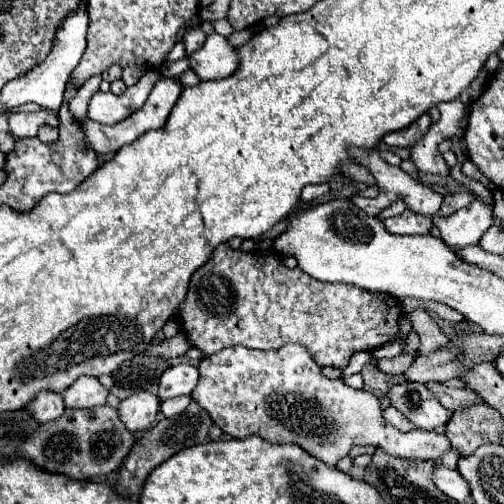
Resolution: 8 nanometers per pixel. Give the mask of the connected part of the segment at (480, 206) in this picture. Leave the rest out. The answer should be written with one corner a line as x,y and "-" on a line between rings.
475,199
469,207
463,207
449,217
435,217
433,223
441,229
441,239
451,249
475,245
493,225
493,207

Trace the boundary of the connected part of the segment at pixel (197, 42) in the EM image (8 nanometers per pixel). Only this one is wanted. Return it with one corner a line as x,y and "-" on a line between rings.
201,27
191,29
191,31
185,35
185,39
183,39
185,53
187,53
187,55
189,55
189,53
195,53
197,49
203,47
203,43
205,43
205,33
203,33
203,29
201,29

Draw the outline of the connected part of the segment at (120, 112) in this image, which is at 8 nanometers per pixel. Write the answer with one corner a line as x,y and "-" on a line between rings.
147,71
145,77
133,85
133,87
127,87
125,93
121,95
115,95
115,93
103,93
103,91
97,91
89,103
89,119
93,121
99,121
99,123
105,123
105,125
115,125
123,119
127,119
129,115
133,115
135,111
139,111
149,95
149,91
153,89
153,85
157,83
157,79
161,77
161,73
157,71

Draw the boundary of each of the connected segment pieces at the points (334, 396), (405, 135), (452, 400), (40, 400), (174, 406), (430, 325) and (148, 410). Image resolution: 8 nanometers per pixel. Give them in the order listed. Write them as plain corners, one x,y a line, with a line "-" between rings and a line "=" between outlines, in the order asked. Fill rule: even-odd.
283,345
283,349
257,351
249,347
227,347
213,357
205,357
199,363
199,383
191,393
193,401
201,405
213,419
213,423
227,435
243,439
257,435
269,443
295,443
303,447
313,457
327,465
335,465
339,459
347,457
355,445
375,445
385,453
403,459
433,459
439,461
449,449
449,439
439,431
415,429
401,433
383,421
383,411
379,399
365,389
353,389
343,383
343,379
327,379
321,367
313,361
313,355
303,345
=
423,115
423,117
419,117
417,121
413,121
413,125
409,125
407,129
389,133
383,141
385,141
389,147
411,147
417,139
421,139
421,137
427,133
429,125
431,125
429,117
=
427,383
427,385
429,385
429,389
439,397
439,401
443,403
443,407
449,409
451,413
461,411
461,409
465,409
465,407
471,407
471,405
483,401
483,399
481,399
477,393
473,393
473,389
469,389
469,387
449,389
449,387
441,385
441,383
=
41,391
27,407
25,411
33,413
33,419
37,423
45,423
45,421
53,421
57,417
61,417
65,405
61,401
59,393
51,393
51,391
=
175,397
175,399
163,401
161,403
161,411
163,411
165,417
175,417
175,415
183,413
189,403
191,403
191,397
=
417,309
409,313
409,319
413,323
413,329
417,331
421,345
419,345
419,355
427,355
431,351
435,351
437,347
445,345
445,335
439,329
439,325
429,317
429,313
425,309
=
139,391
121,399
117,413
123,425
131,433
137,433
137,431
145,431
151,425
151,421
157,415
157,409
159,409
159,399
147,391

